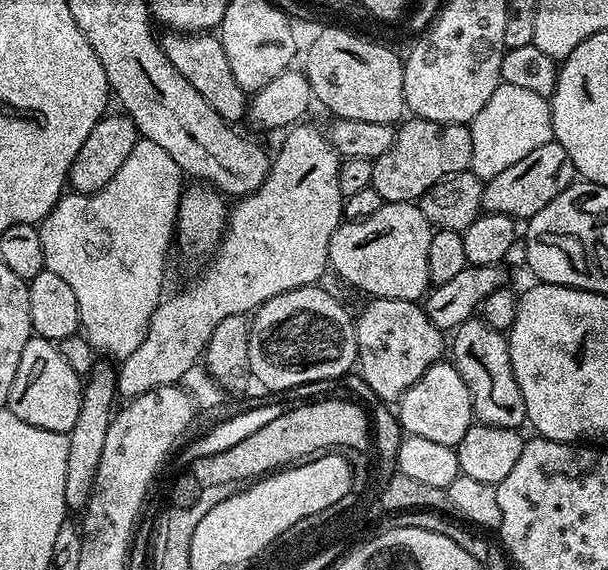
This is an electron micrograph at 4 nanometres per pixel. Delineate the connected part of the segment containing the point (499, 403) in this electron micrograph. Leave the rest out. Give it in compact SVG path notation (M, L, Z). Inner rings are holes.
M472 317L455 328L453 338L455 344L452 347L450 344L449 355L457 373L461 373L461 381L465 381L465 389L469 389L474 418L488 427L522 428L527 423L525 397L521 397L521 385L517 385L513 373L506 334L489 325L486 319Z

